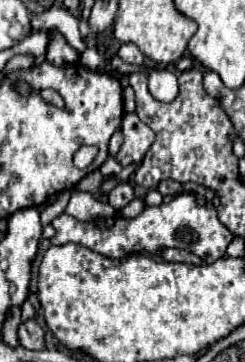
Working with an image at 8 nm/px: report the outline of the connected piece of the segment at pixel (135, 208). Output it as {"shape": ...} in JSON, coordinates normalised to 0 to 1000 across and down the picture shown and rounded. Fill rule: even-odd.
{"shape":[[[551,544],[551,550],[543,550],[543,555],[535,555],[535,561],[527,561],[527,566],[518,566],[518,572],[502,577],[502,583],[494,583],[494,594],[502,594],[502,599],[543,602],[567,594],[588,575],[592,555],[584,555],[584,550],[559,550],[559,544]]]}

